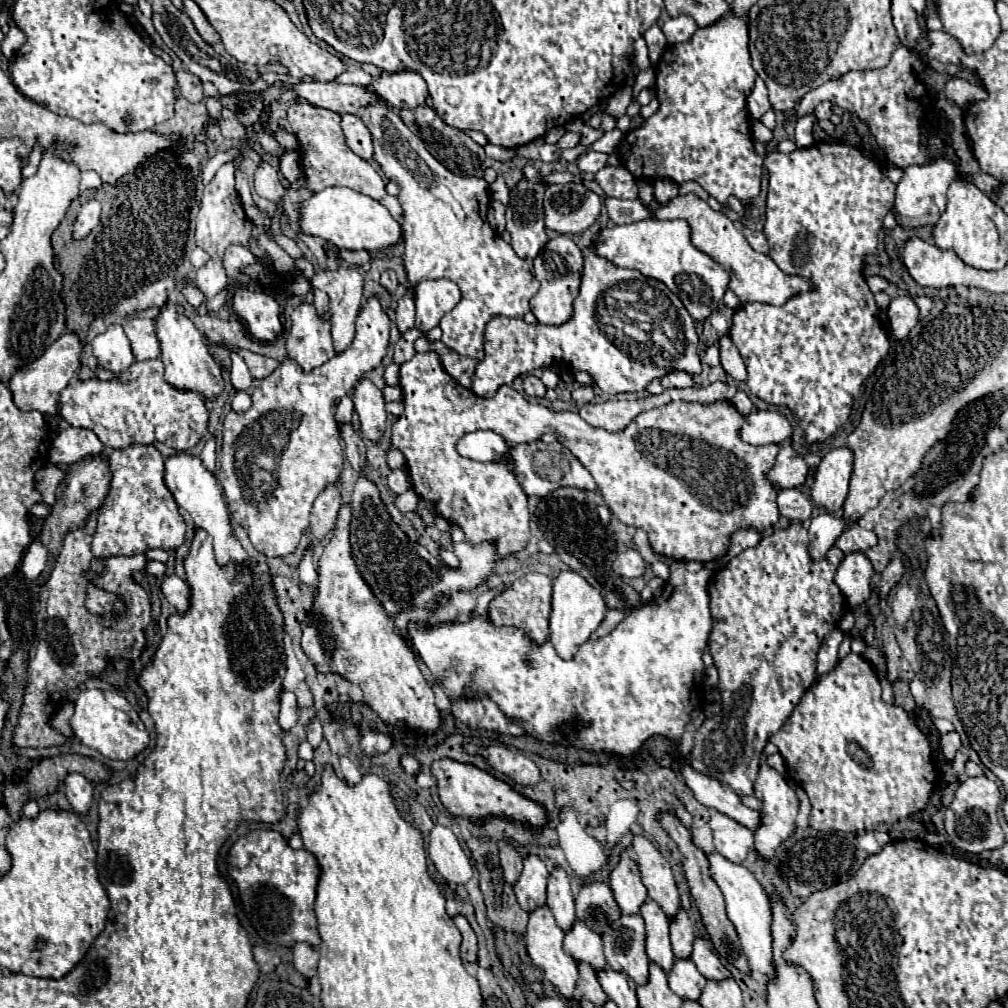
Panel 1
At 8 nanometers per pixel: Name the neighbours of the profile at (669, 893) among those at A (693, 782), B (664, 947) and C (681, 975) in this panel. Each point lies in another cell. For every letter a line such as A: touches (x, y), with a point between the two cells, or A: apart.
A: apart
B: touches (660, 907)
C: apart

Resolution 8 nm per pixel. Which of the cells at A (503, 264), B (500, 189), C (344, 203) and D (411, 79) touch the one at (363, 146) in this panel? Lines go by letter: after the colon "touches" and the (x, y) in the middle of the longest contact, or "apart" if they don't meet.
A: touches (369, 132)
B: apart
C: apart
D: apart

